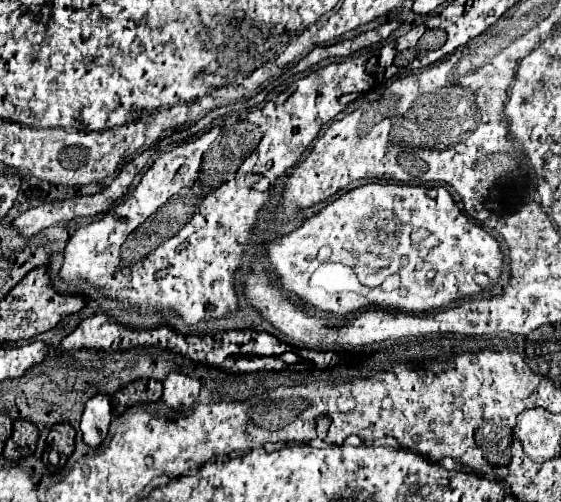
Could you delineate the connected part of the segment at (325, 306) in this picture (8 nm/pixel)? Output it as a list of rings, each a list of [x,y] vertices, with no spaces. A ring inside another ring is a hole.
[[[377,182],[348,191],[344,197],[326,205],[318,215],[306,219],[294,233],[267,244],[265,257],[274,266],[284,289],[296,293],[302,301],[320,311],[334,313],[338,319],[366,307],[402,311],[445,308],[456,299],[474,296],[481,291],[474,282],[477,273],[484,273],[495,283],[499,282],[500,267],[504,265],[498,241],[470,221],[444,187],[438,187],[438,195],[428,195],[424,186]],[[392,275],[398,275],[400,283],[392,283]]]

